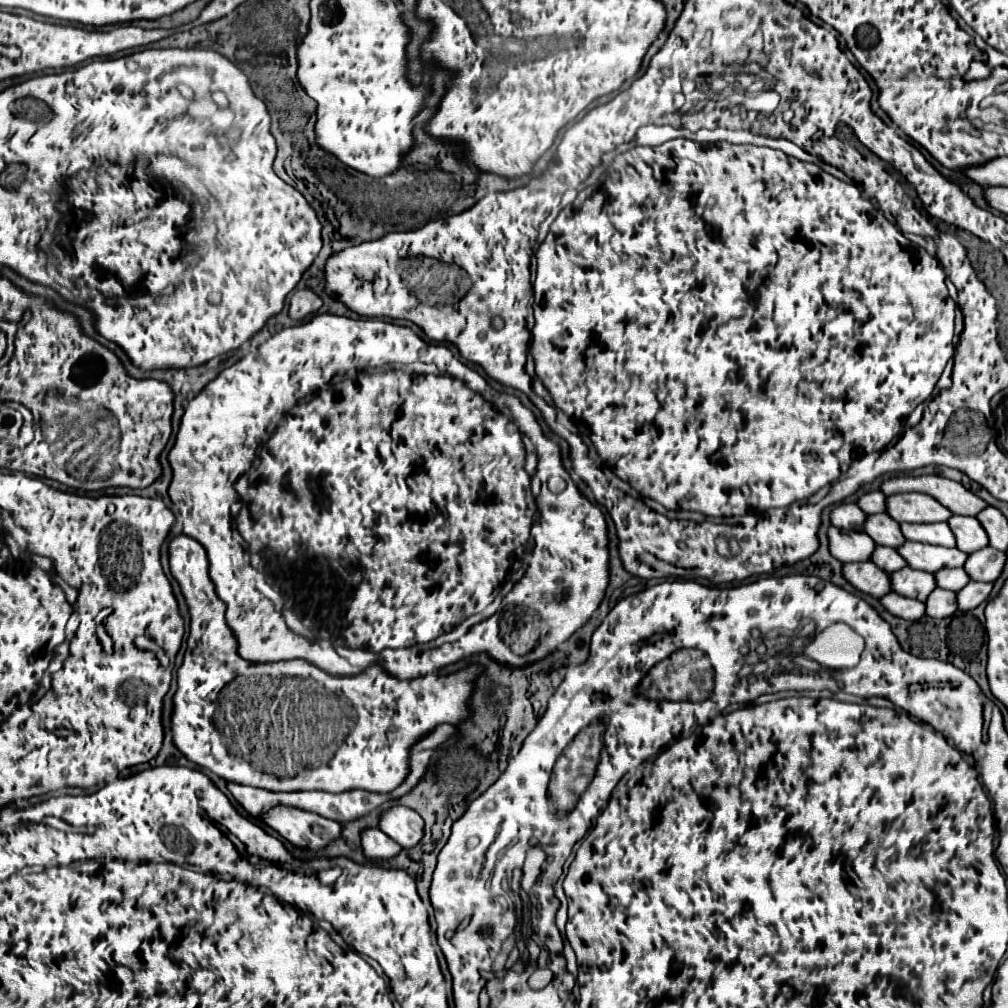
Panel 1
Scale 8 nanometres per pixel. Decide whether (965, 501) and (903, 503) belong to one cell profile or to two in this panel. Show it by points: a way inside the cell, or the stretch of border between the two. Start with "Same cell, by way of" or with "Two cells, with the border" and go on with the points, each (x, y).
Two cells, with the border (886, 497), (909, 492), (929, 494), (947, 510), (950, 510), (952, 515)

